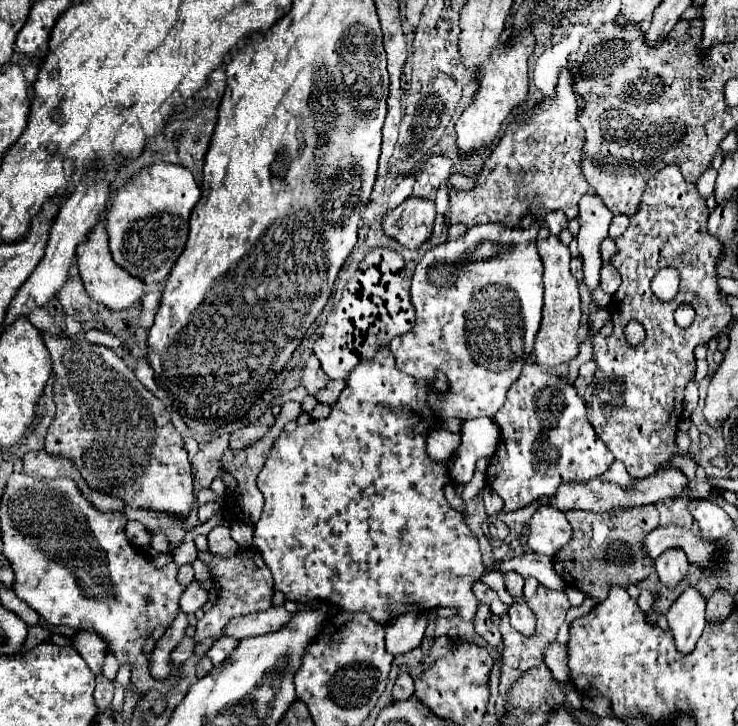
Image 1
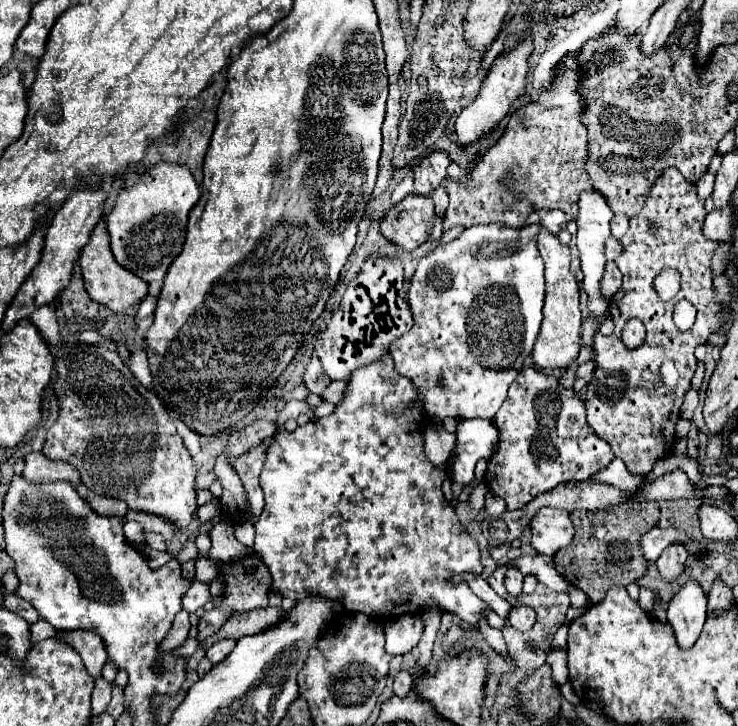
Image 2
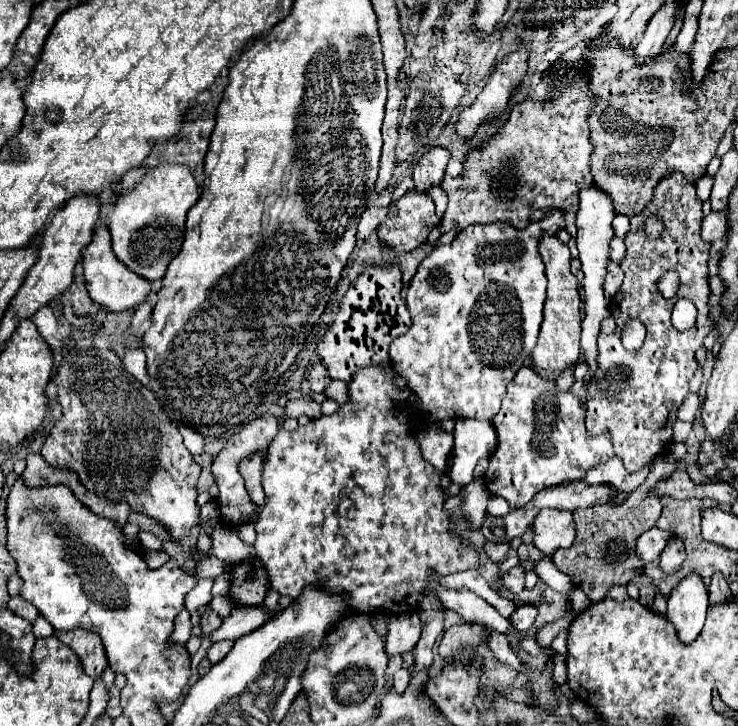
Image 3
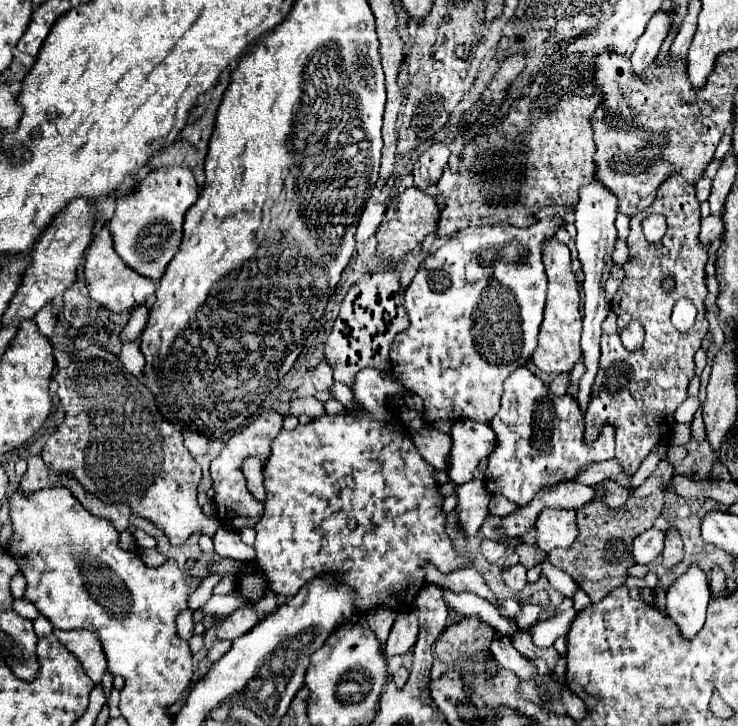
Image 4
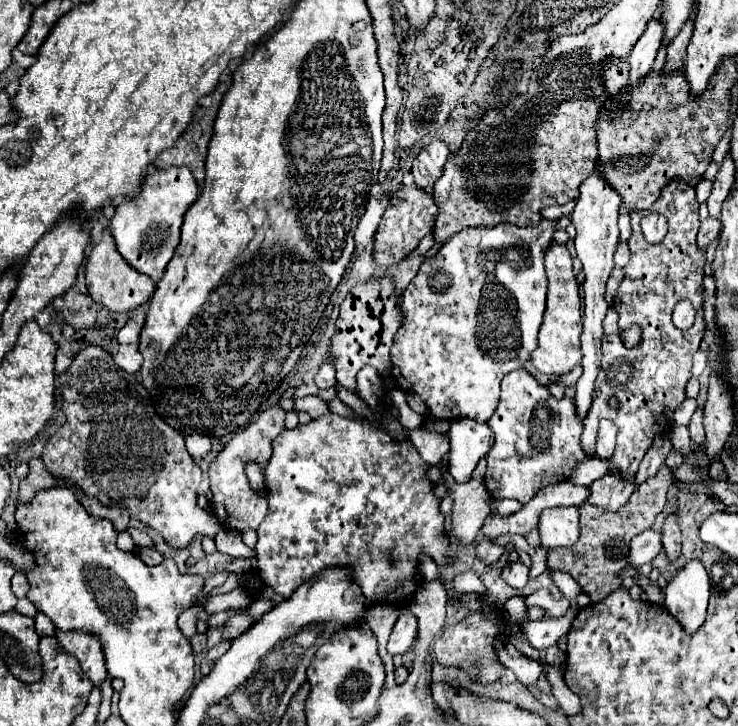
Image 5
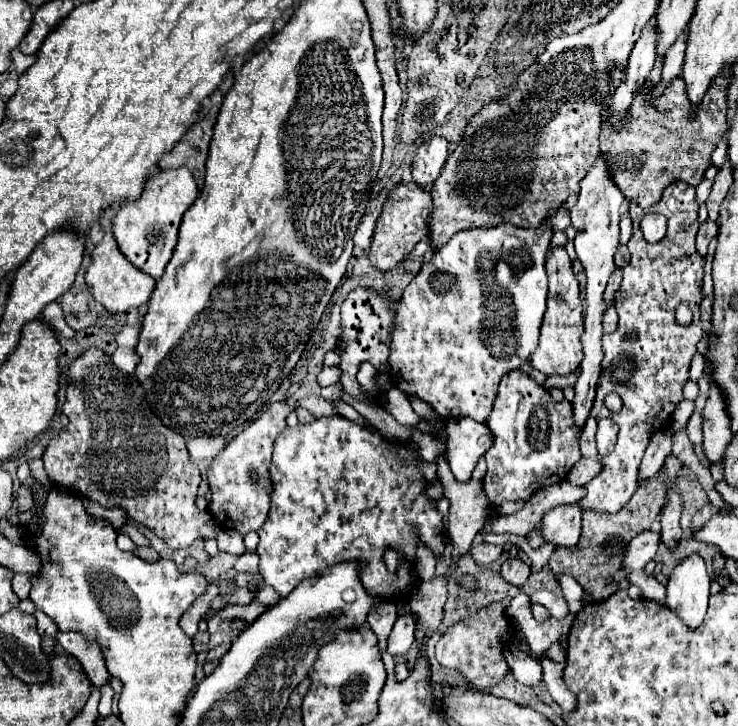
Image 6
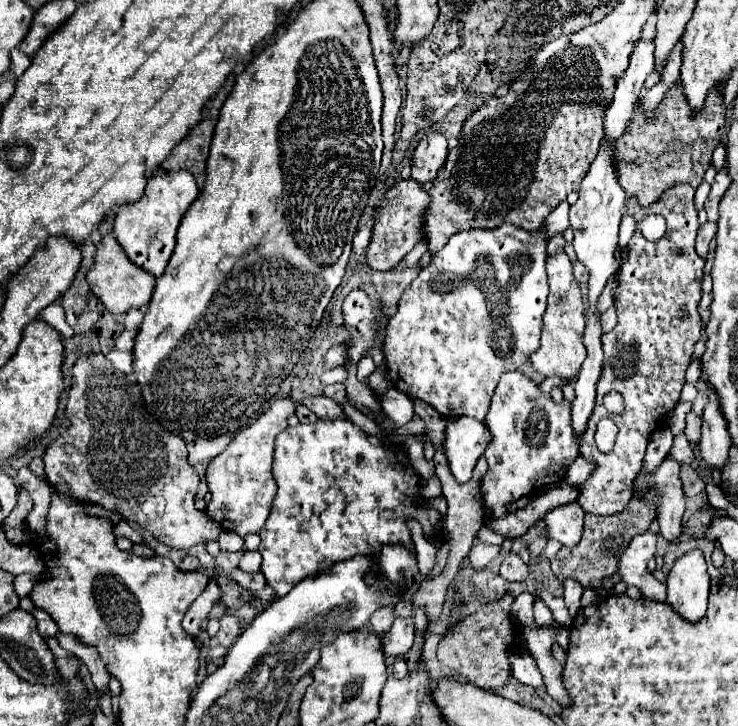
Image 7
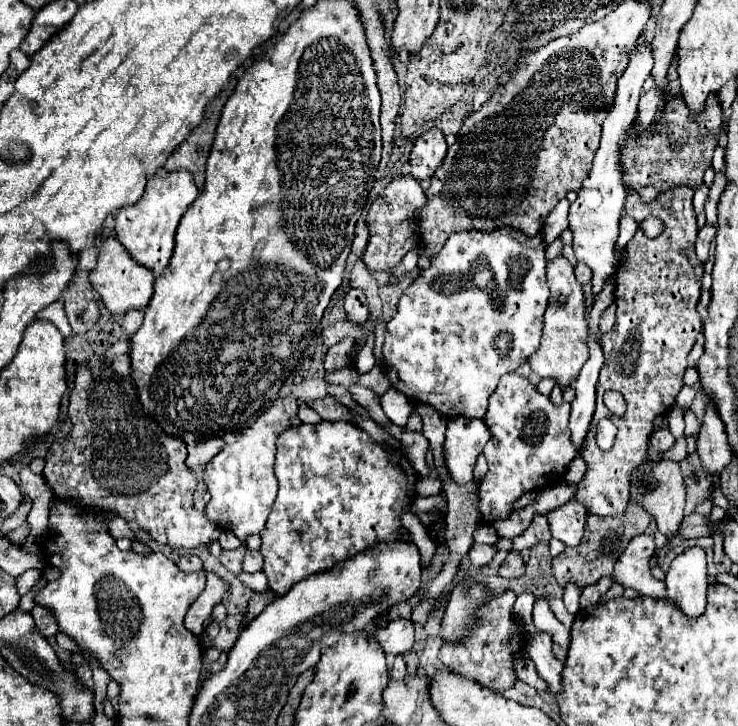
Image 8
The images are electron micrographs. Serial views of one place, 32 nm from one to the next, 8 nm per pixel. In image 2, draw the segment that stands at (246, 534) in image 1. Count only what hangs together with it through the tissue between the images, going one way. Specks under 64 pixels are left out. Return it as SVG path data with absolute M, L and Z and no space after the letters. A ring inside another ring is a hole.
M238 524L238 526L234 526L234 536L244 546L252 548L252 544L254 544L254 526L252 524Z

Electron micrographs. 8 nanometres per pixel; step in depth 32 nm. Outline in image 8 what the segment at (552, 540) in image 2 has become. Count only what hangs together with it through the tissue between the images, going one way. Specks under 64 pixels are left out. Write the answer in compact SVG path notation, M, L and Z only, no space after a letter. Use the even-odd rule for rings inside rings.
M570 500L568 504L548 512L546 518L552 538L564 542L566 546L580 544L586 524L586 508L580 502Z

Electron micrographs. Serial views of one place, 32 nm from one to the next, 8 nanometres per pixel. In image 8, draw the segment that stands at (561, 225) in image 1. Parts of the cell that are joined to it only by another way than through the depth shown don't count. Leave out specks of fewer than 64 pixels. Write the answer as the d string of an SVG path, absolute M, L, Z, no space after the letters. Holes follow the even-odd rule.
M514 228L492 232L458 232L448 238L444 248L430 260L430 268L404 290L396 316L388 322L382 348L384 368L390 384L414 402L436 408L442 416L484 418L488 398L506 372L514 372L540 346L544 312L548 304L546 284L546 242L542 234L530 238Z

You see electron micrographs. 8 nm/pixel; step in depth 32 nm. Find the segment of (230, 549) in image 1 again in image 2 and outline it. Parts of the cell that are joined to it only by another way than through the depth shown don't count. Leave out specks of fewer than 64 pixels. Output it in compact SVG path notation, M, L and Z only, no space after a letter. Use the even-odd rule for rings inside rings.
M218 522L212 530L210 530L210 542L212 542L212 548L210 548L210 556L216 558L216 560L236 560L236 558L242 558L250 552L250 548L242 546L234 534L232 534L232 526L226 524L226 522Z

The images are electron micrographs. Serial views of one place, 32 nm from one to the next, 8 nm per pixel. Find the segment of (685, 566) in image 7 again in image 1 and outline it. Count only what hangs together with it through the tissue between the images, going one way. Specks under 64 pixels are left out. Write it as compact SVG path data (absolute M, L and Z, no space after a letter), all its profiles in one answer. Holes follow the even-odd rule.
M688 588L672 604L668 612L668 624L680 654L692 652L698 638L702 636L702 630L706 626L704 610L706 610L706 600L694 588Z

